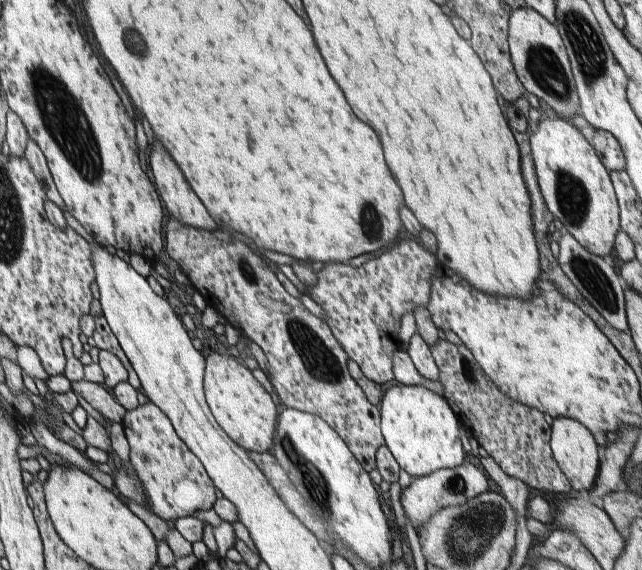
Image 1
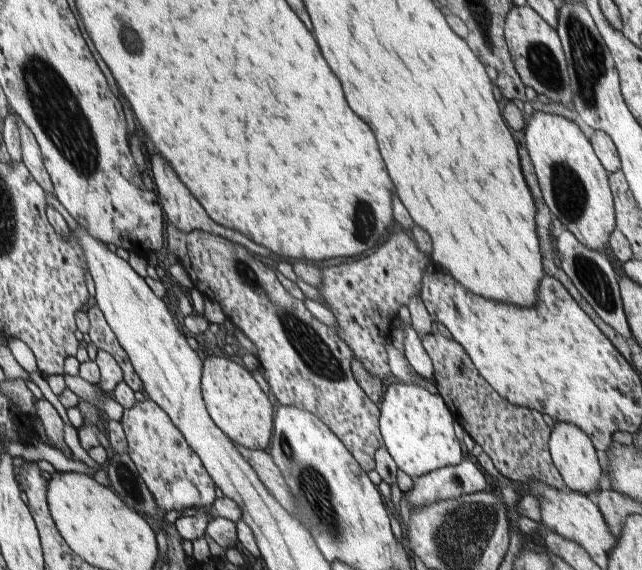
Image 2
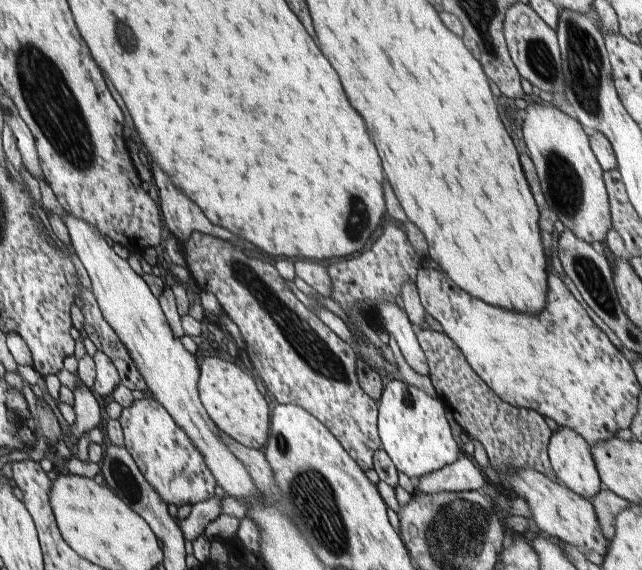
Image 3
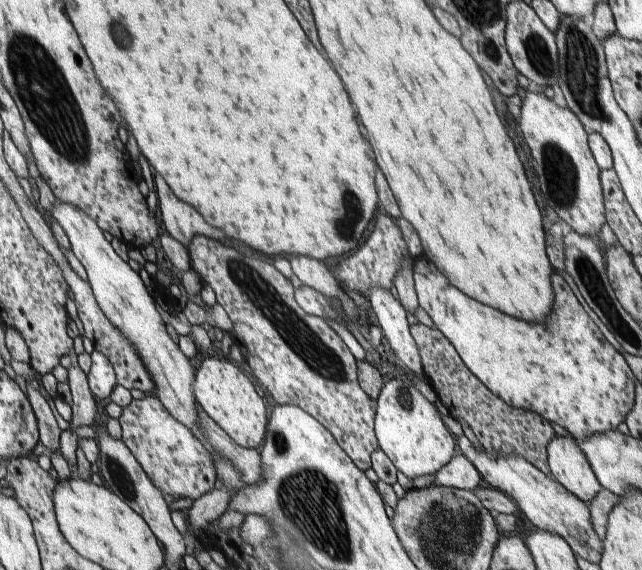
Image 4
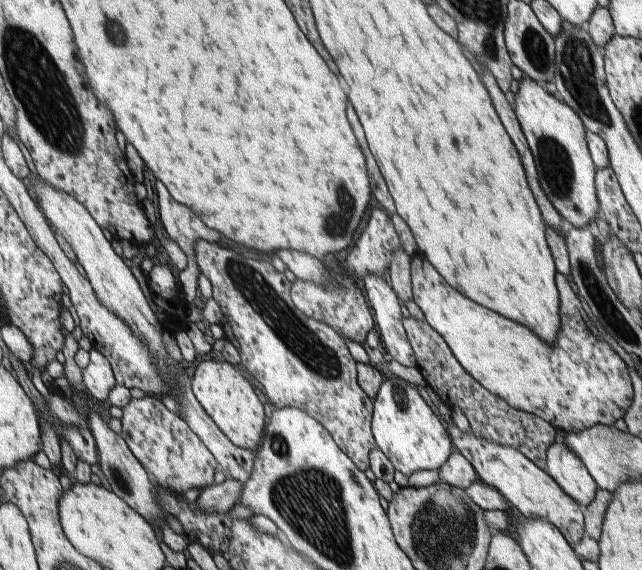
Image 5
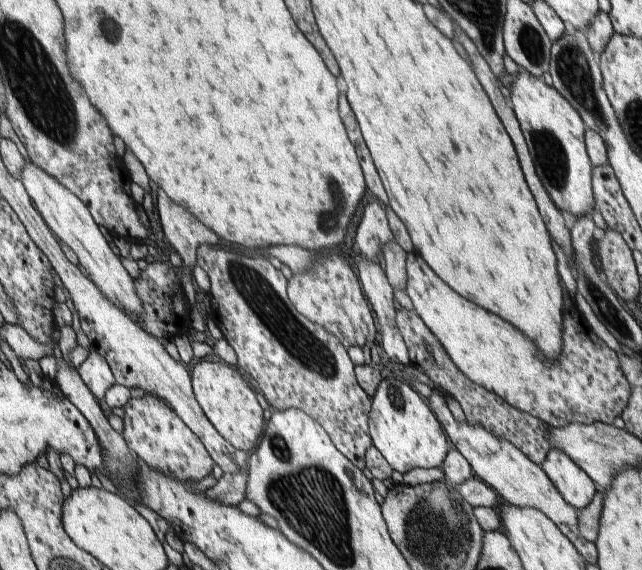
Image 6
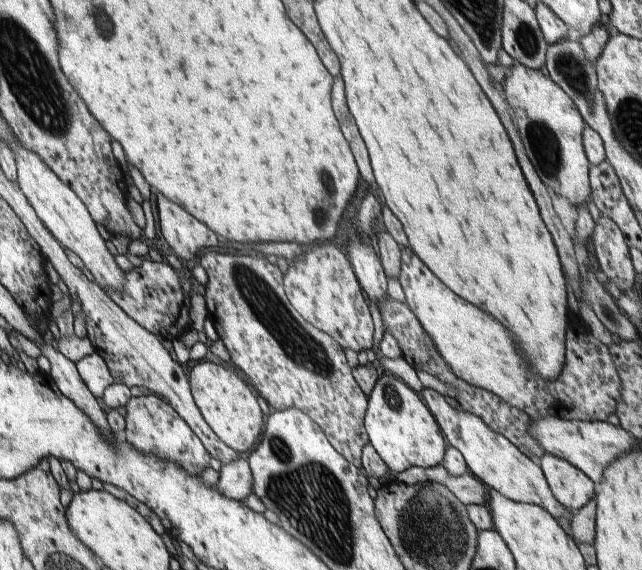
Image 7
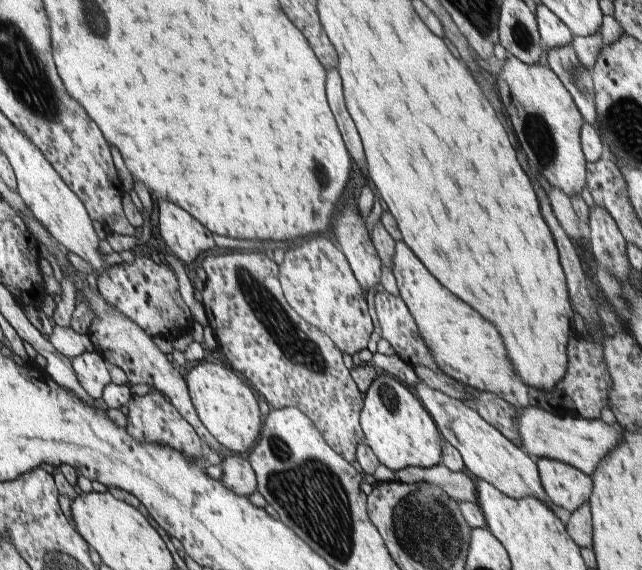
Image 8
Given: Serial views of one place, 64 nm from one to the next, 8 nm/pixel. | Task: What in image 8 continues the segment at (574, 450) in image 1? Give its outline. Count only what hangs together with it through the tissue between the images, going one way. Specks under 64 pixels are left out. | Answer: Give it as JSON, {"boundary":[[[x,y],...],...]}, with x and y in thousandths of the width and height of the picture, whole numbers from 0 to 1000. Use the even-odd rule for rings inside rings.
{"boundary":[[[838,804],[835,812],[850,867],[866,888],[875,888],[893,900],[921,872],[924,858],[921,835],[858,804]]]}

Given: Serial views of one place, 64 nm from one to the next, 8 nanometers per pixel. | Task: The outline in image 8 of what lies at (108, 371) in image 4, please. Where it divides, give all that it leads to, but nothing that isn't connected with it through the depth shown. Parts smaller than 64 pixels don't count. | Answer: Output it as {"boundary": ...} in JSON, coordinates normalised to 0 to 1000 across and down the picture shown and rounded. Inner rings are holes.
{"boundary":[[[146,614],[109,632],[123,672],[146,702],[153,702],[173,672],[164,630]]]}

